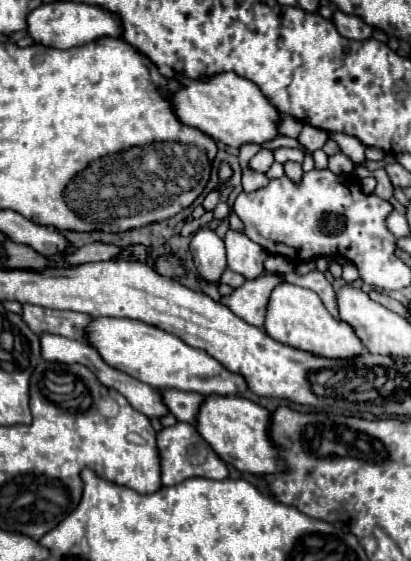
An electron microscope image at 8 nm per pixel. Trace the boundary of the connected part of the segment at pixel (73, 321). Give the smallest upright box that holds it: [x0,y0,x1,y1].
[21,304,91,338]

